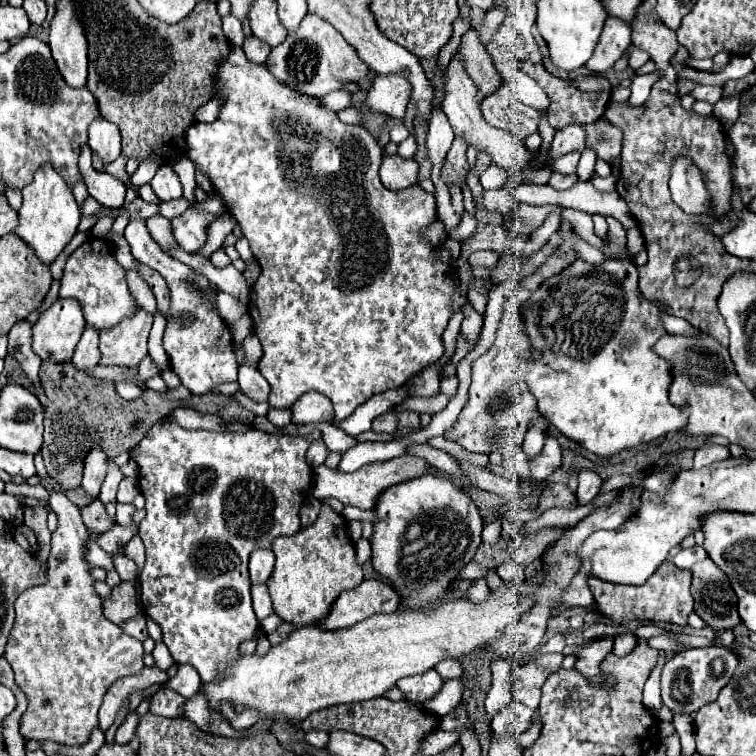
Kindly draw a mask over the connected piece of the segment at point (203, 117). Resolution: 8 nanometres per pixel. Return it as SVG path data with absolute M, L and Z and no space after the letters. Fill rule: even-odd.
M211 99L209 103L205 103L203 107L199 107L199 109L195 111L195 119L197 119L197 121L203 121L203 123L211 123L211 121L217 117L219 105L221 105L219 99Z

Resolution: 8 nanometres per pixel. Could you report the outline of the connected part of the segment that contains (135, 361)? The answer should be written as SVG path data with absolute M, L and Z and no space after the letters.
M143 307L115 327L101 333L101 365L137 367L147 357L147 339L153 325L153 315Z

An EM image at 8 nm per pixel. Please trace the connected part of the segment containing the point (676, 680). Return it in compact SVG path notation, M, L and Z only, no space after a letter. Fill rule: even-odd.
M729 647L685 649L671 657L661 673L661 699L673 713L693 713L705 703L717 699L737 667L737 657Z

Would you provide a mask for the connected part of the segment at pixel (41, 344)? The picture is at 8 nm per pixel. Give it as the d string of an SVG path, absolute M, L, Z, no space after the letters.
M57 299L33 325L33 351L43 361L71 361L85 319L77 299Z

